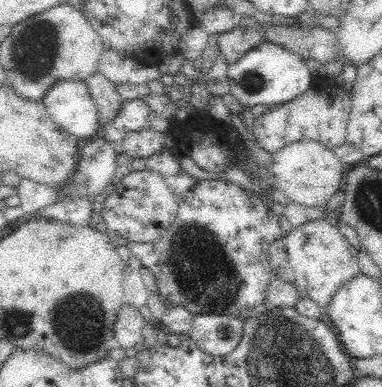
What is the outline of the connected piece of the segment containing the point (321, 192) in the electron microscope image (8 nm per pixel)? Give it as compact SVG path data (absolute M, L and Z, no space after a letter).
M316 140L288 144L273 154L270 165L274 186L285 195L287 202L311 208L326 206L327 201L341 190L341 178L346 169L333 149Z

